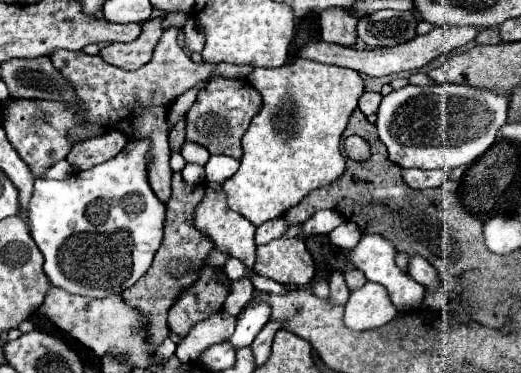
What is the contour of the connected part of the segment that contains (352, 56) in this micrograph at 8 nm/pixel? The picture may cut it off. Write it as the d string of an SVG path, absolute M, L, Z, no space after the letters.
M435 26L425 36L415 36L413 40L409 40L405 44L397 44L393 48L375 48L375 50L353 50L353 48L345 48L345 46L337 46L337 44L327 44L327 42L309 42L299 52L299 56L317 60L323 64L351 68L351 70L357 70L359 74L367 74L367 76L391 76L391 74L397 74L403 70L417 70L417 68L427 66L433 58L469 44L471 40L475 40L475 36L481 30L483 28L473 28L473 26Z

